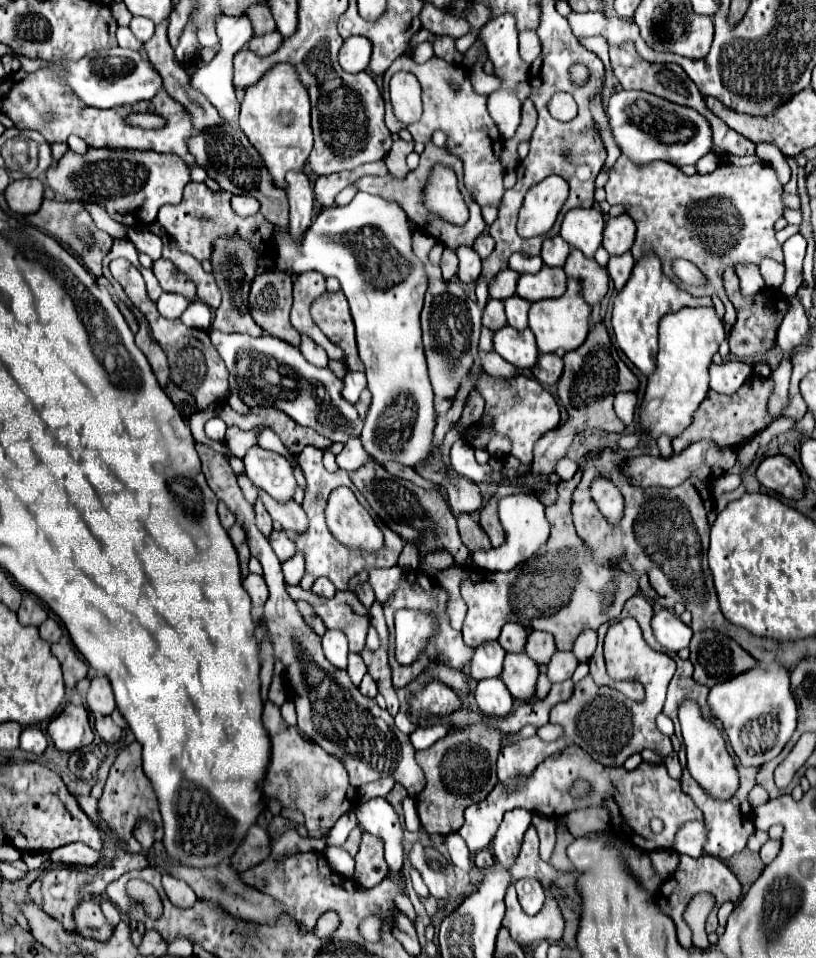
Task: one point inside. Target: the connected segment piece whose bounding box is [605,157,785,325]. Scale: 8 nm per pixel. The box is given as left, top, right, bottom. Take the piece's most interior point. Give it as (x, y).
(724, 219)

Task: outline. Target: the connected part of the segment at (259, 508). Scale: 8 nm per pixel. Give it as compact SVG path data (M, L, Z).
M257 499L257 503L255 503L255 519L257 519L257 529L259 529L265 537L269 537L271 531L273 531L271 517L269 517L269 513L265 511L265 507L263 507L263 503L261 503L259 499Z

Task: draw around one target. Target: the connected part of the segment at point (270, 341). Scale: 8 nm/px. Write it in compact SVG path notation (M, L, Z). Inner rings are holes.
M209 329L209 337L217 349L217 353L221 355L221 359L225 361L227 369L229 369L229 385L231 391L247 403L247 405L275 405L275 409L285 411L293 421L297 421L303 427L311 427L315 429L319 435L331 439L331 441L341 441L347 443L351 437L361 437L361 429L363 429L363 419L359 417L357 409L353 403L349 403L343 397L343 381L335 377L335 373L331 373L329 367L321 369L311 365L297 347L271 337L271 335L263 335L263 337L235 337L235 333L223 333L217 329Z

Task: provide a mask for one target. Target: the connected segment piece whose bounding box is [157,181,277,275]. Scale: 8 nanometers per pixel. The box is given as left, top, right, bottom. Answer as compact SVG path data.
M189 181L189 185L185 187L185 193L183 193L183 201L179 205L163 205L159 209L159 213L157 213L157 221L165 227L167 235L177 243L179 251L193 255L199 263L211 259L211 251L213 251L213 241L215 239L239 235L239 237L251 241L251 237L257 231L263 231L263 237L261 237L261 261L257 265L257 275L277 271L275 257L271 255L275 227L269 225L267 219L261 213L257 213L253 217L247 217L247 219L239 217L231 209L229 201L231 201L231 193L227 193L227 191L211 191L205 183Z

